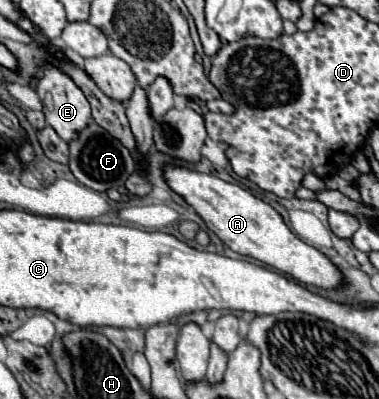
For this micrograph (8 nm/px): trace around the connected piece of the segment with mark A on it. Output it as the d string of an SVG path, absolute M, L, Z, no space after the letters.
M178 165L164 167L164 181L202 217L206 227L214 231L220 237L220 241L226 243L232 251L258 259L304 285L330 289L344 283L340 269L324 253L320 253L312 245L298 239L286 227L286 223L282 221L280 213L274 207L254 197L250 191L242 189L240 185L222 181L214 175L206 175L188 167L178 167Z

